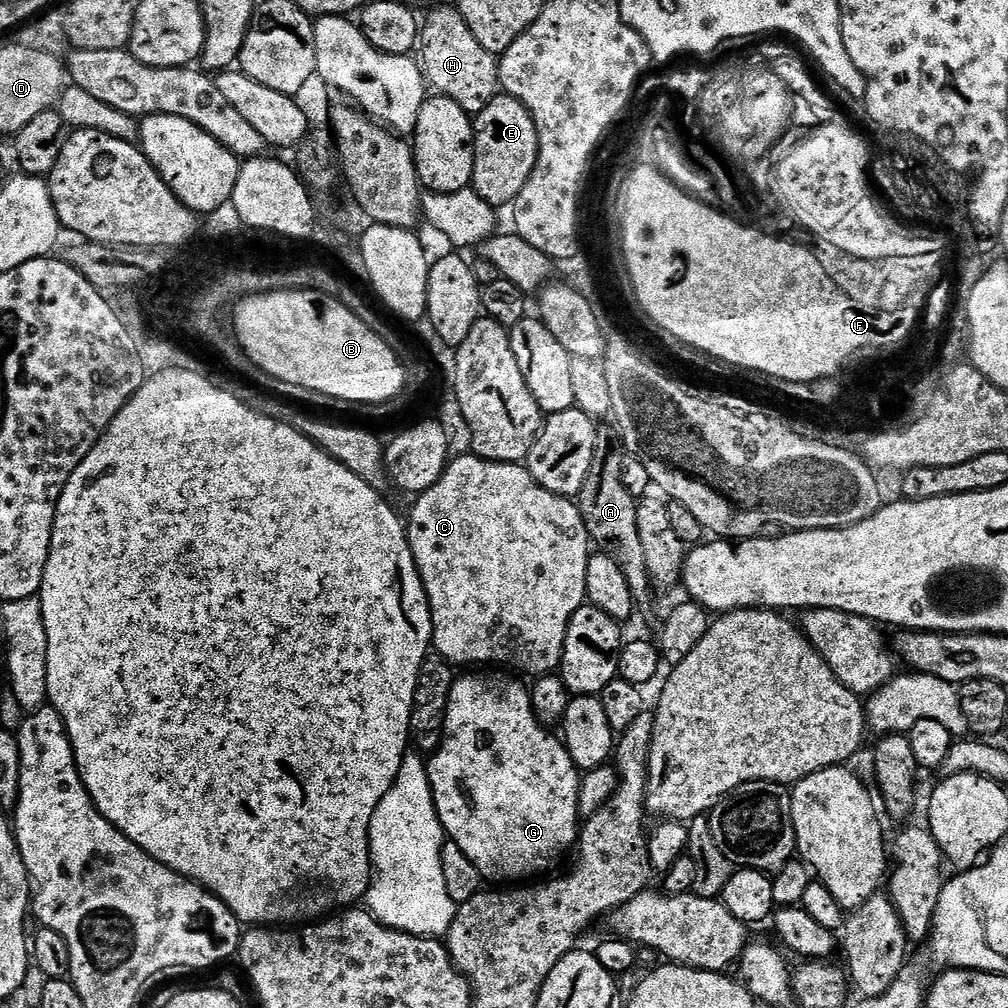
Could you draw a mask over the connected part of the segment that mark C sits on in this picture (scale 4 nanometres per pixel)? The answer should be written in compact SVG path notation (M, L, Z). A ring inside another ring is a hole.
M475 454L460 456L451 461L443 474L426 491L419 493L412 504L412 513L406 516L408 545L432 611L432 648L448 661L456 664L509 664L531 678L539 678L555 673L560 667L564 653L568 623L579 608L586 603L586 570L590 555L588 531L579 507L567 496L555 496L529 474L523 463L499 464L496 460L483 460Z

